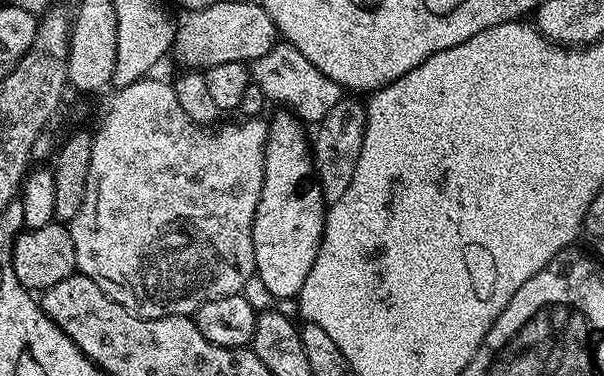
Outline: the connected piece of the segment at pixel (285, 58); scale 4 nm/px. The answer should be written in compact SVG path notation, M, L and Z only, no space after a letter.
M279 41L270 51L263 53L263 57L253 60L251 79L256 87L263 89L270 104L281 103L277 105L291 109L292 114L309 125L316 124L343 99L343 88L338 83L319 73L319 69L315 69L315 65L311 65L299 49L284 41Z

